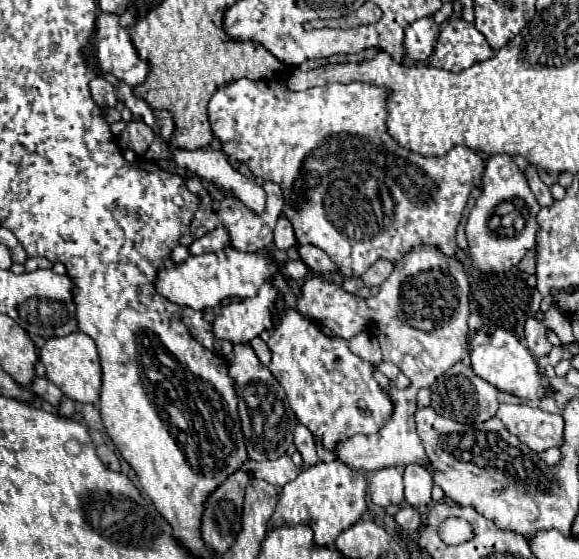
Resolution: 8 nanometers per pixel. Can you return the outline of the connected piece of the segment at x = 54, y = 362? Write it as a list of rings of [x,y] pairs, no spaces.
[[[75,331],[65,337],[51,337],[39,351],[39,357],[47,369],[47,377],[73,401],[97,403],[101,391],[101,365],[95,343],[89,335]]]

